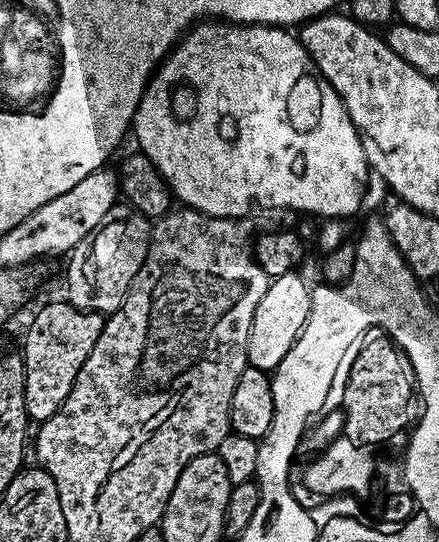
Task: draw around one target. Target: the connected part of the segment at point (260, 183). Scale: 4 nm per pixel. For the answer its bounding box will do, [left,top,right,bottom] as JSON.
[131,21,370,220]

